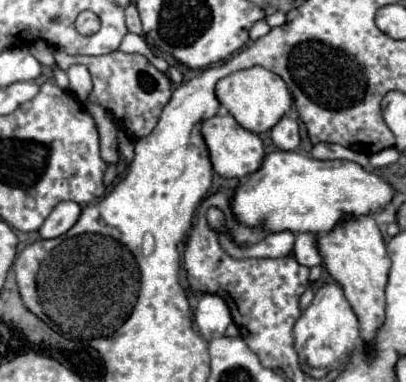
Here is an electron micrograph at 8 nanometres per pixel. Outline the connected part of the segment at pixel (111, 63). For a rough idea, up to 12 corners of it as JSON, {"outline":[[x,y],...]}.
{"outline":[[54,49],[56,65],[88,67],[90,101],[136,139],[170,101],[172,85],[144,55],[86,57]]}

